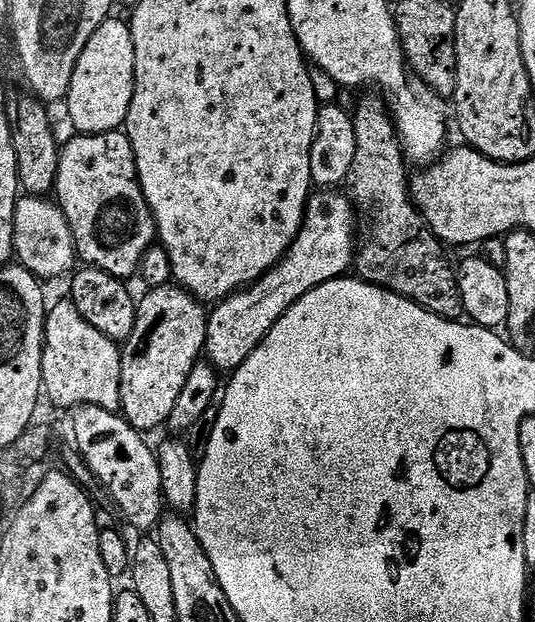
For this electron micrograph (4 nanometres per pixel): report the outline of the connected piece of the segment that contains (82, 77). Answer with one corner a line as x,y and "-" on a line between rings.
109,17
89,37
89,45
73,69
73,81
67,90
65,106
74,129
81,135
115,133
126,124
129,105
135,92
135,50
133,33
126,22

